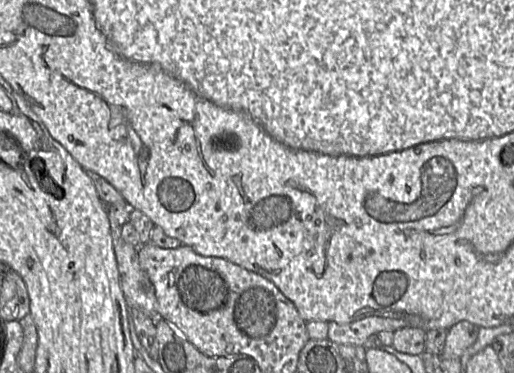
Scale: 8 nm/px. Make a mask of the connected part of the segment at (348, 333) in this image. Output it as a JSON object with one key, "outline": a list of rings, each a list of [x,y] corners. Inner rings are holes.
{"outline":[[[366,317],[347,324],[328,322],[328,339],[343,345],[363,346],[366,340],[381,331],[393,333],[407,327],[407,323],[400,319]]]}

